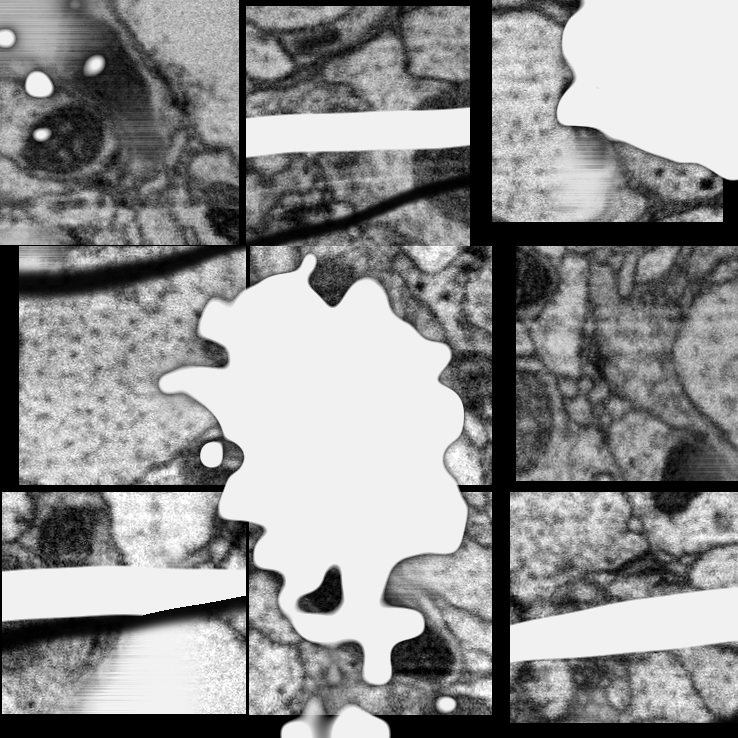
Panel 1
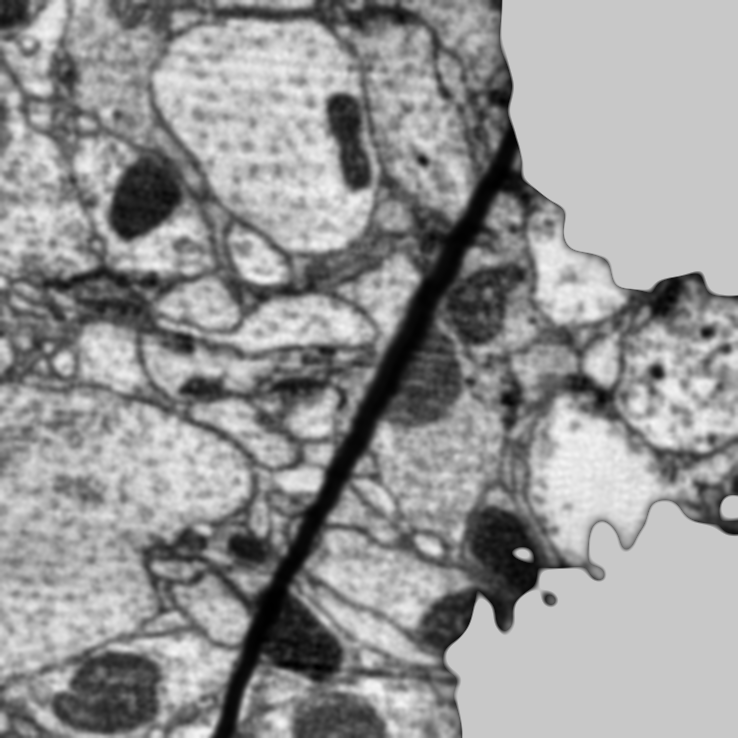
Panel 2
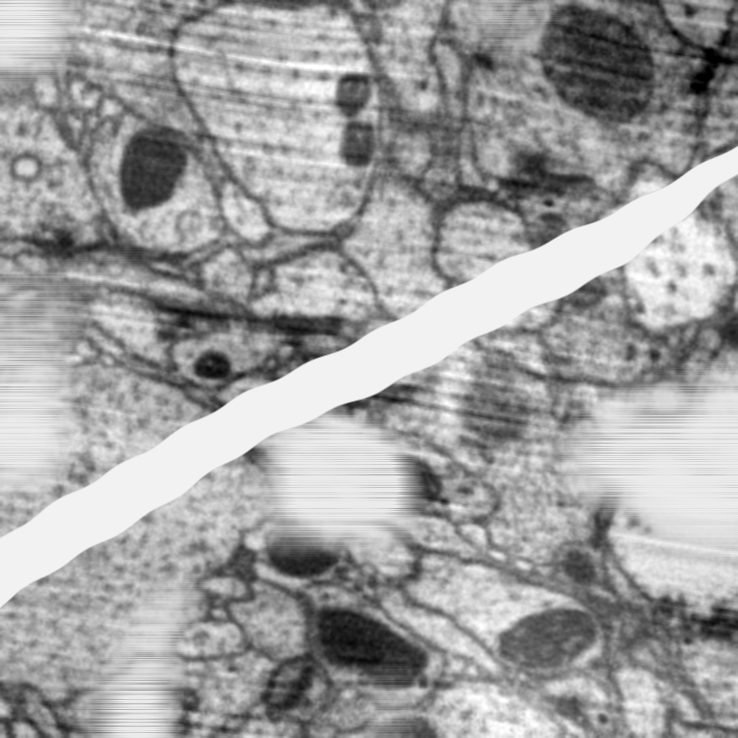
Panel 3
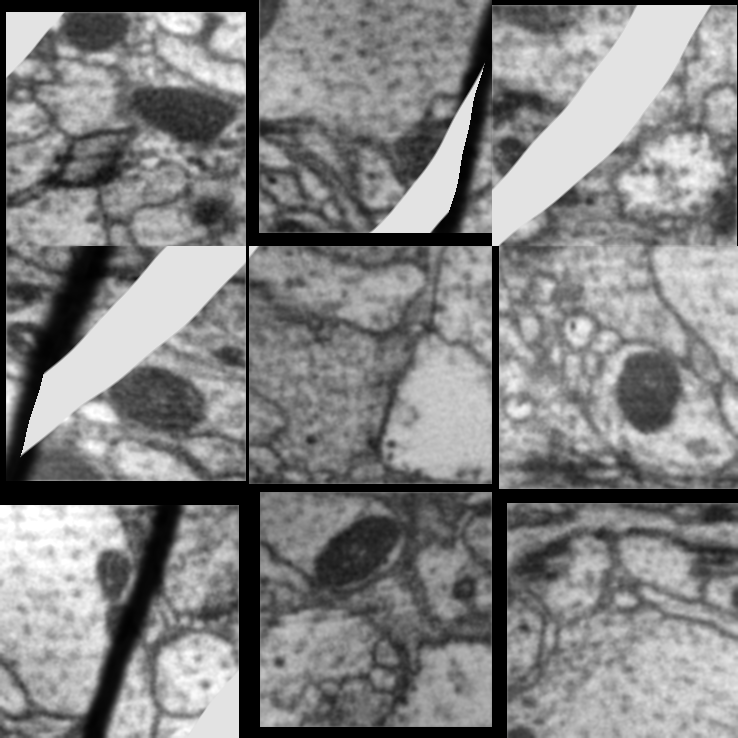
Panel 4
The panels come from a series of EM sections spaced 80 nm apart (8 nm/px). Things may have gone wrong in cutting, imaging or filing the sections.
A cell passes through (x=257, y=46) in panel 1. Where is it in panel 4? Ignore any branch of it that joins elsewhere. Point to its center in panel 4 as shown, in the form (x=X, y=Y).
(x=1, y=688)

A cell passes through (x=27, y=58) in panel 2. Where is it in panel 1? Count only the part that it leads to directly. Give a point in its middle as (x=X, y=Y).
(x=558, y=334)

